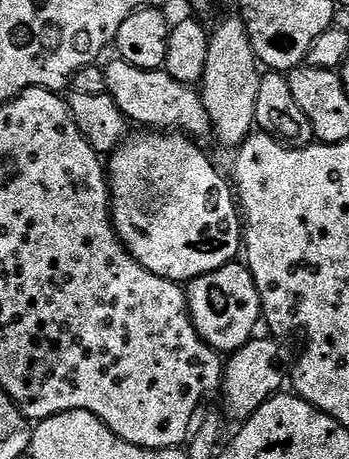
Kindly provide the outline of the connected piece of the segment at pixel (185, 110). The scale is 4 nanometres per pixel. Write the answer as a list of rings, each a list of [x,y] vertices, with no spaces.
[[[122,59],[114,60],[105,65],[106,93],[114,99],[128,122],[135,124],[136,121],[139,127],[151,131],[178,131],[195,139],[212,132],[211,120],[198,88],[177,83],[177,79],[163,69],[142,69]]]

